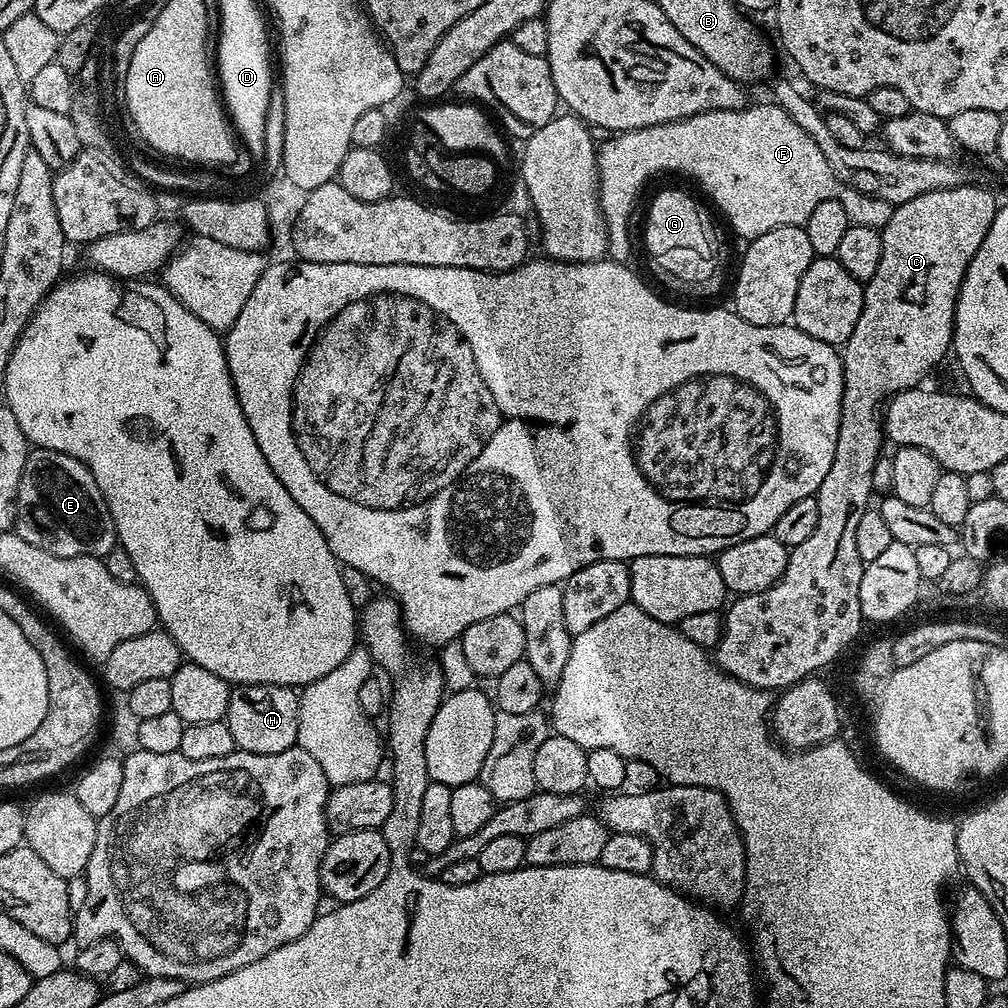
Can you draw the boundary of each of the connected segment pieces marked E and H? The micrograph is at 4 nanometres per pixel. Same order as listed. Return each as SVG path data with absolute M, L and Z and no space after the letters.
M33 447L26 458L26 466L22 466L22 478L18 482L16 491L14 531L23 540L30 542L30 546L46 550L58 558L78 558L79 556L103 558L106 554L110 554L110 550L118 544L116 527L110 518L110 510L90 470L74 457L49 448Z
M241 684L232 688L226 722L242 752L278 754L297 743L300 698L296 688L281 684Z

